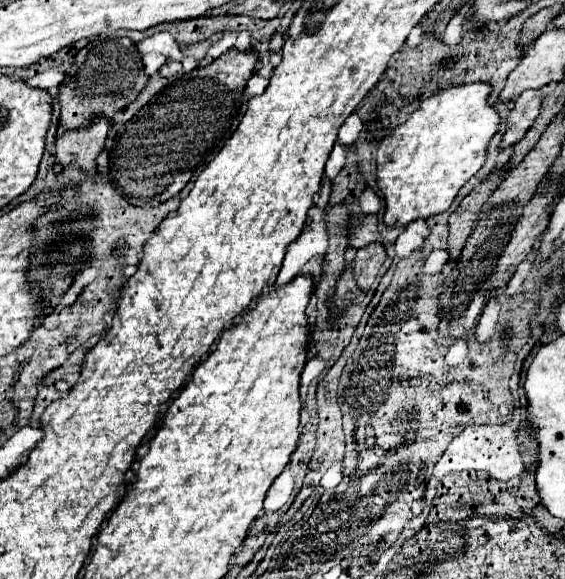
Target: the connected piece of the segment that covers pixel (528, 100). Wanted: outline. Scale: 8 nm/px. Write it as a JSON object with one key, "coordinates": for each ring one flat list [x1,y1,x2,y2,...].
{"coordinates":[[527,90,515,100,513,110,509,112,509,118,507,118,509,126,507,126,507,130,503,132,503,138,501,138,503,148,519,142,525,136,525,132,531,128,531,124,535,122,537,114,539,114,541,96,543,96,541,90]]}

